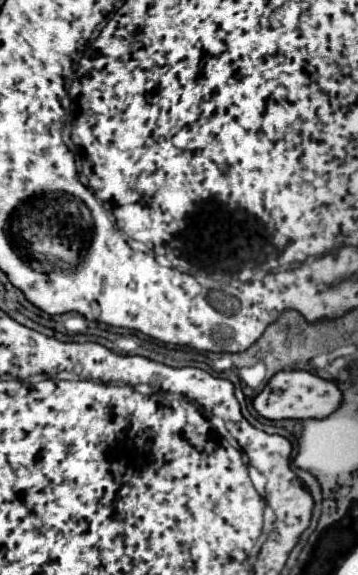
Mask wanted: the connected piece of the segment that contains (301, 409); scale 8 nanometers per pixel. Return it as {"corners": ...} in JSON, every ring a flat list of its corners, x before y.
{"corners":[[290,370,278,372,270,378,266,388,254,398,254,408,260,416,268,420,284,420,284,418,326,418,330,416,342,402,342,390,332,382,324,380,306,370]]}

